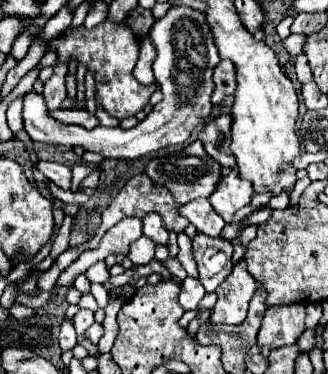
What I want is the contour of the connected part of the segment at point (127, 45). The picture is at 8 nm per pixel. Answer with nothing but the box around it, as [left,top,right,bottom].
[48,18,158,120]

